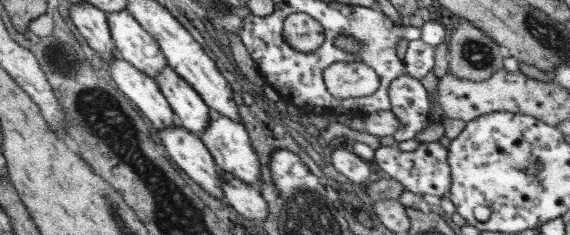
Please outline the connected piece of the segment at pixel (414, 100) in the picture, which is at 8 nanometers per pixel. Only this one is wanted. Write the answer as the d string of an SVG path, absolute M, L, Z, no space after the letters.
M403 73L391 81L388 89L392 112L398 117L400 127L394 133L397 143L414 138L432 120L429 94L419 79Z

